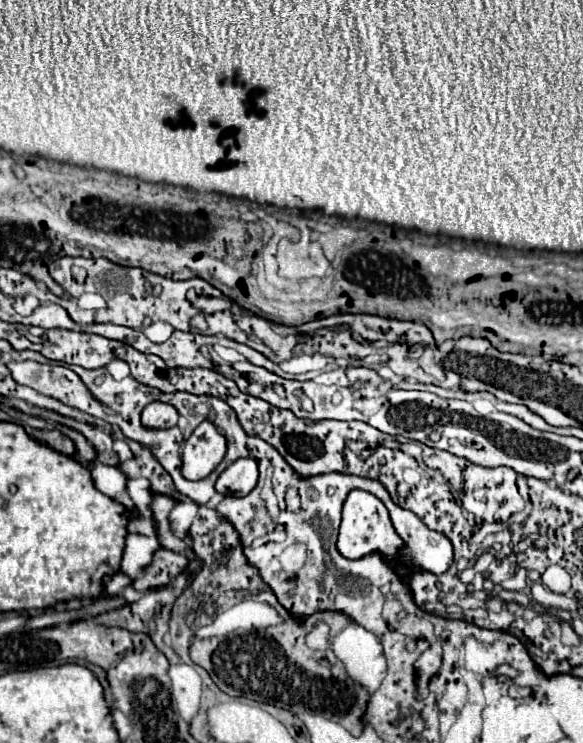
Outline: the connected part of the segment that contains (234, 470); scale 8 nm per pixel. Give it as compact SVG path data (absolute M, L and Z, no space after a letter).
M240 458L230 464L218 478L216 490L220 494L236 494L246 496L258 480L258 464L252 458Z

